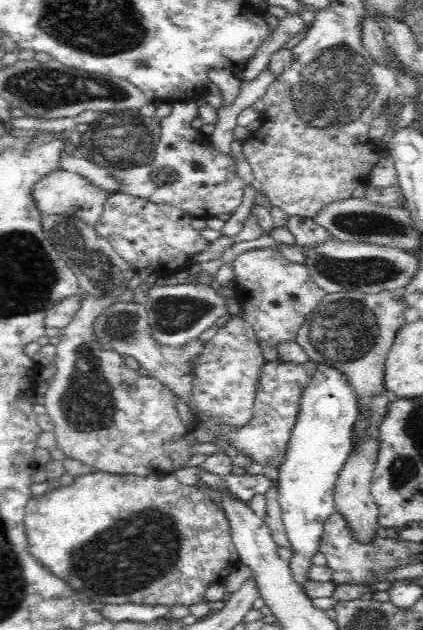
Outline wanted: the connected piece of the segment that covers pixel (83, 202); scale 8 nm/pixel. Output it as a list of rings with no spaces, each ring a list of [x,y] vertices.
[[[62,169],[52,171],[36,180],[36,183],[29,189],[29,197],[40,213],[72,214],[73,217],[78,217],[93,226],[102,217],[103,203],[108,196],[107,193],[103,193],[97,187],[90,185],[83,177]]]

